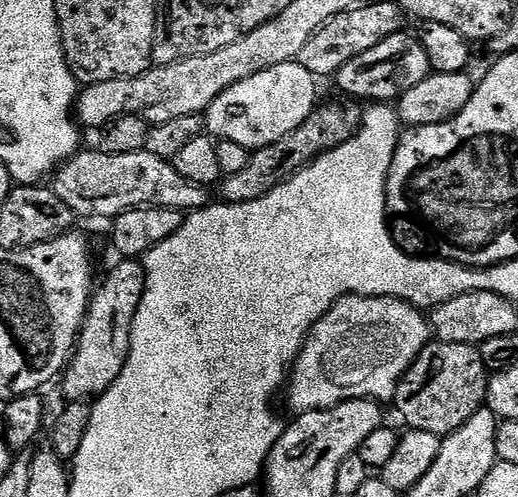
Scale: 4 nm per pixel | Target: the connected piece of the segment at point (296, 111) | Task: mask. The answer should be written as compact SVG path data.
M298 60L269 67L269 71L261 71L249 79L241 79L241 83L233 83L229 91L217 95L214 103L205 110L206 132L219 141L241 143L241 147L249 151L277 143L277 139L285 139L285 135L297 131L297 127L301 127L301 123L305 123L305 119L309 119L315 112L315 85L317 78L304 65L299 64Z

